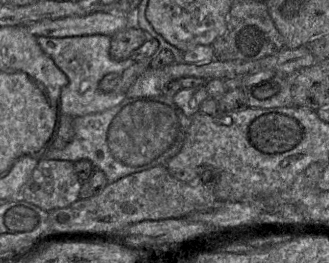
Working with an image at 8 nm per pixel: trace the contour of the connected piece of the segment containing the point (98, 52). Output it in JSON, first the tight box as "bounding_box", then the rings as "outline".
{"bounding_box":[37,34,137,118],"outline":[[[102,34],[75,37],[39,36],[37,42],[68,78],[68,84],[62,88],[60,93],[61,114],[75,118],[100,113],[119,105],[126,98],[125,95],[118,95],[114,91],[104,93],[99,90],[99,83],[105,75],[109,73],[122,74],[128,67],[137,62],[129,58],[121,61],[112,59],[110,36]]]}

